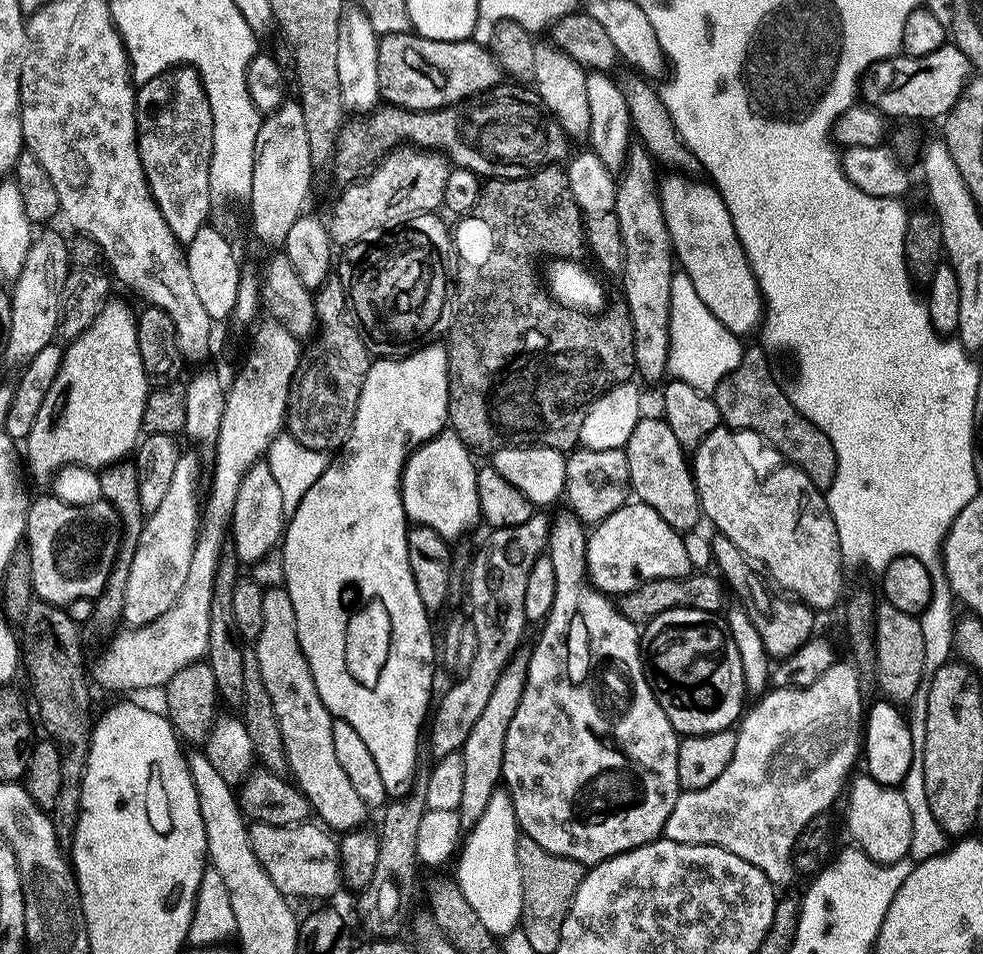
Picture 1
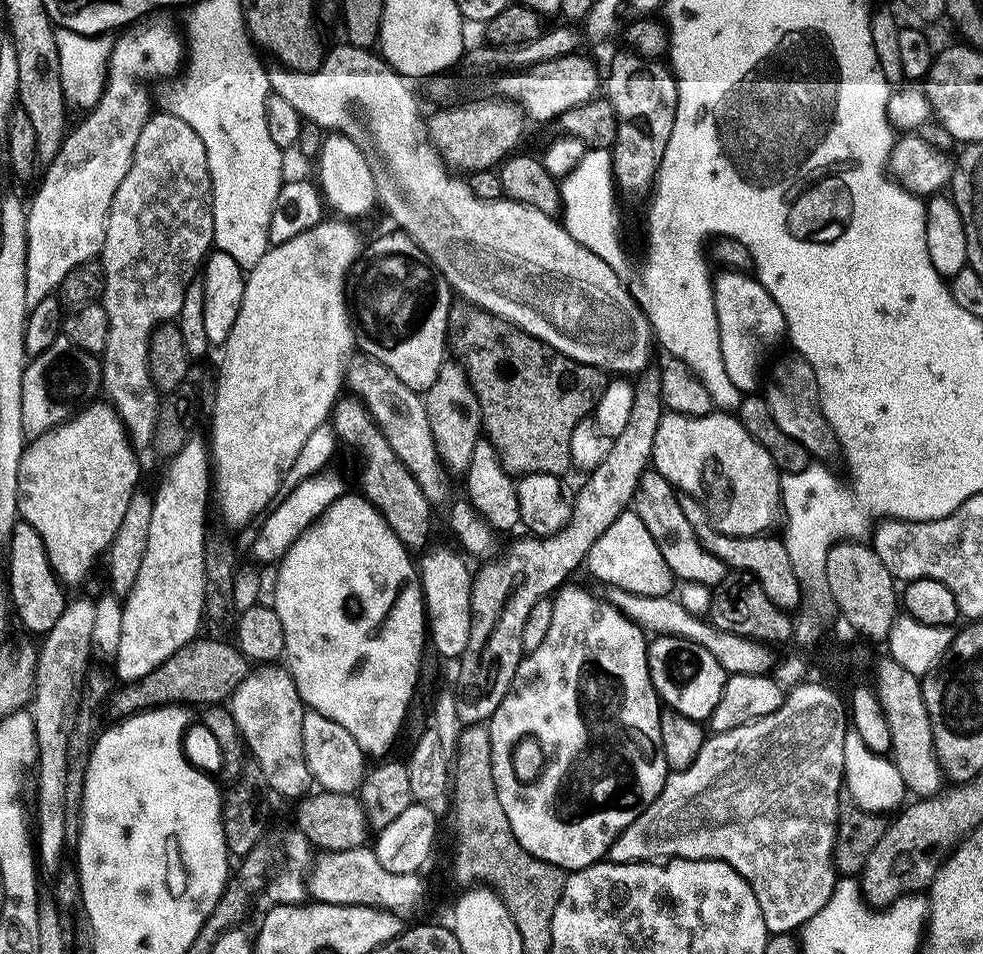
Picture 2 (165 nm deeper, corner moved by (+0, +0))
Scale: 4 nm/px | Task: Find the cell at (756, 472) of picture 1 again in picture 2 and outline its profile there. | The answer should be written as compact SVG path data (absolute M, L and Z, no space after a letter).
M665 414L658 426L658 438L654 442L652 464L683 495L692 496L708 511L714 526L722 534L731 536L758 536L771 533L781 527L785 519L785 489L780 489L782 473L776 467L774 458L742 426L742 422L732 414L711 416L673 416Z

